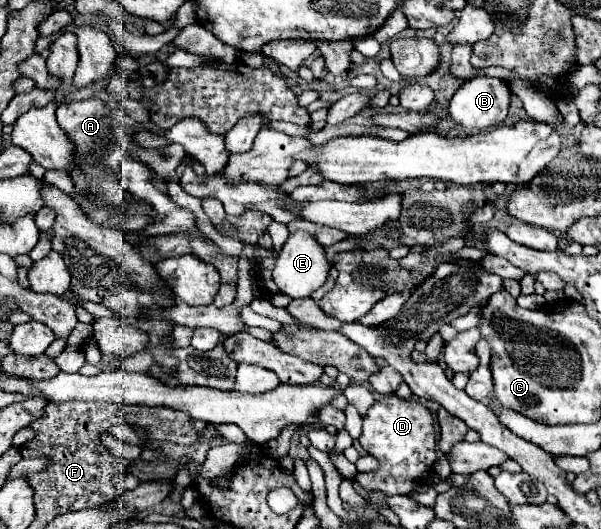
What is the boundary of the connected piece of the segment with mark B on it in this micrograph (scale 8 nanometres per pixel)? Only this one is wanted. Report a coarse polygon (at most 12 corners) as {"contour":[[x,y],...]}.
{"contour":[[472,77],[450,99],[466,129],[504,121],[510,89],[498,77]]}

